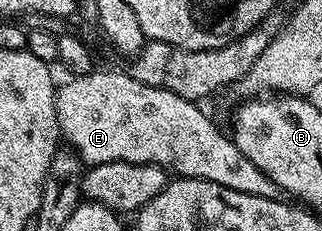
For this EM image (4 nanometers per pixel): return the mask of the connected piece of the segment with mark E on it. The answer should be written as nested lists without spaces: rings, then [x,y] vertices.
[[[91,70],[84,76],[67,79],[67,84],[57,89],[56,114],[58,115],[58,131],[61,139],[66,140],[75,156],[83,165],[93,166],[108,162],[136,162],[137,164],[161,164],[174,168],[179,177],[192,180],[211,180],[220,186],[228,186],[228,190],[240,190],[240,194],[252,194],[260,198],[279,199],[280,189],[260,166],[248,162],[234,145],[233,139],[226,136],[201,112],[199,105],[192,100],[180,98],[180,94],[172,94],[168,90],[160,90],[156,86],[148,86],[140,82],[129,71],[97,72]]]

